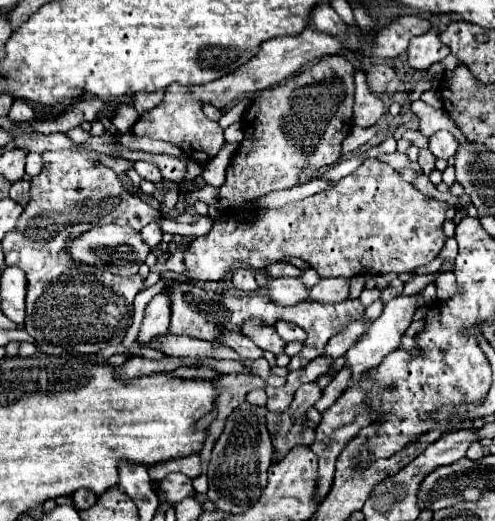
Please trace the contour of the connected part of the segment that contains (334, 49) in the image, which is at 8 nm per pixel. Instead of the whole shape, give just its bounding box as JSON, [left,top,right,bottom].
[132,28,344,164]

